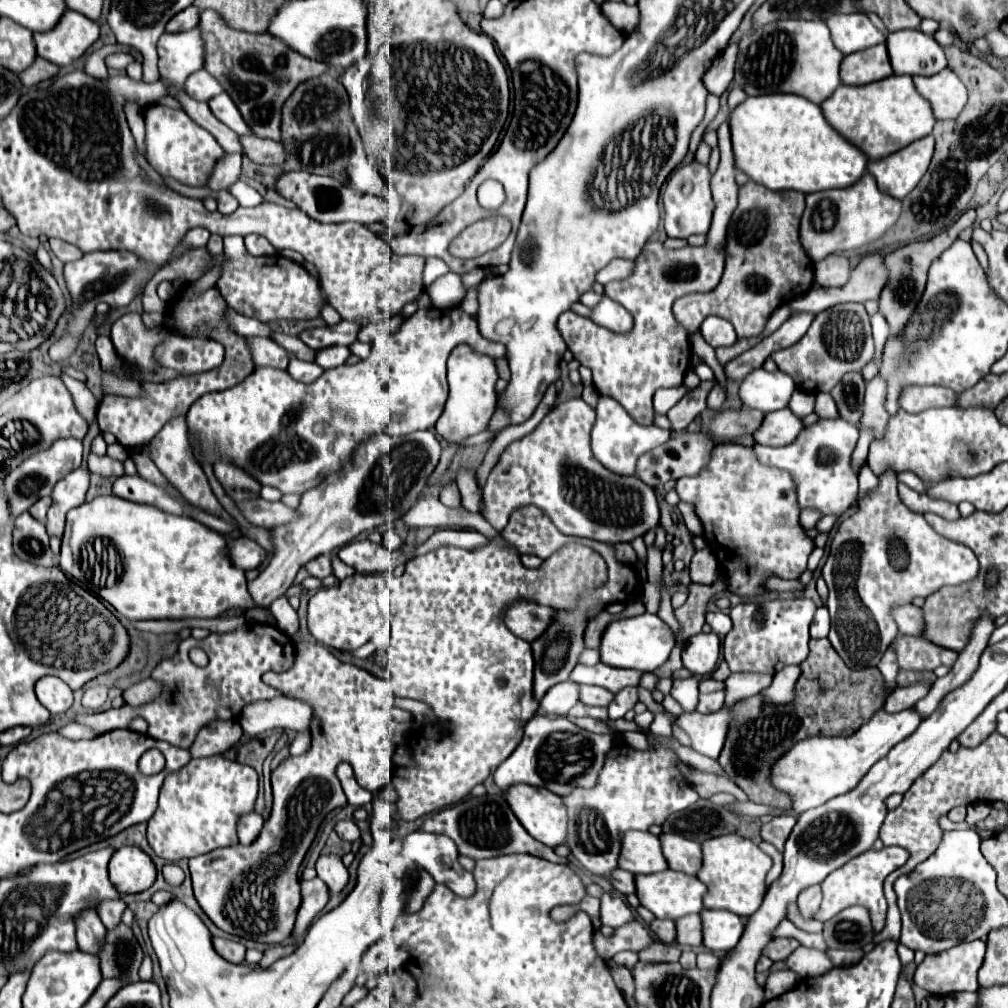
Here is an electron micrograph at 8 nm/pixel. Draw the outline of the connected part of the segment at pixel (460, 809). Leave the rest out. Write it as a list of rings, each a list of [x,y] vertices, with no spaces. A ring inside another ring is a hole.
[[[484,795],[484,797],[466,797],[464,801],[446,807],[438,813],[434,813],[432,817],[428,817],[422,825],[422,831],[430,831],[430,833],[442,833],[448,835],[450,839],[454,839],[458,853],[466,855],[474,861],[478,859],[488,859],[488,857],[498,857],[498,855],[506,855],[506,853],[528,853],[528,855],[536,855],[542,857],[546,861],[558,861],[558,863],[566,863],[564,857],[558,857],[554,853],[554,849],[550,849],[548,845],[542,845],[540,841],[536,841],[522,825],[520,821],[514,817],[514,813],[510,811],[506,799],[502,795]]]

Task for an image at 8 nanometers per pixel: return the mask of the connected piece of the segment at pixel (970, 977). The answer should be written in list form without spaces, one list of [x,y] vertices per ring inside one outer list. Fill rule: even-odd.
[[[972,941],[972,943],[958,943],[956,947],[936,953],[936,955],[926,955],[926,959],[916,967],[914,971],[914,983],[922,989],[926,989],[932,995],[950,995],[958,991],[976,991],[978,989],[978,979],[976,973],[982,965],[986,951],[984,941]]]

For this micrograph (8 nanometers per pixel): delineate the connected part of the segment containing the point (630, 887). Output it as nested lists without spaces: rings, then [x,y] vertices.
[[[614,869],[606,875],[606,879],[610,881],[610,885],[620,891],[622,895],[630,895],[634,893],[634,875],[624,871],[624,869]]]

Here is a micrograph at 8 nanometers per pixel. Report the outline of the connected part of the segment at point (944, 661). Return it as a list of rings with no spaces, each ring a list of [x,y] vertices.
[[[900,635],[896,639],[896,655],[898,665],[912,671],[934,671],[938,665],[952,665],[956,661],[954,651],[936,647],[936,643],[912,635]]]

